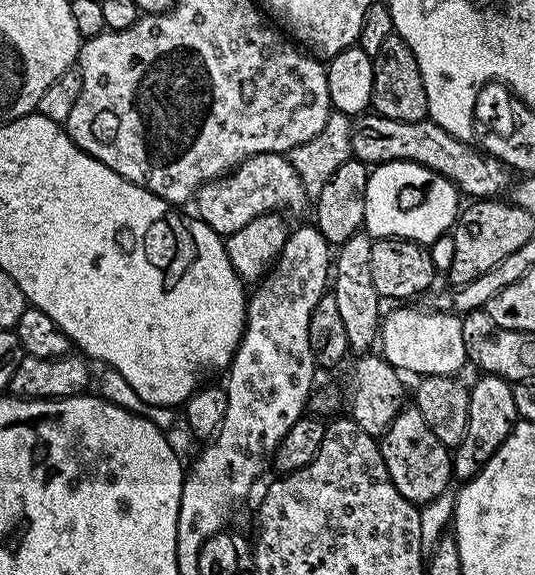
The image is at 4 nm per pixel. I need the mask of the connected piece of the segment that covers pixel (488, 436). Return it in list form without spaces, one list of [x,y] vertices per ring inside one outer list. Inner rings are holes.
[[[490,373],[478,376],[478,378],[477,382],[472,382],[469,390],[471,415],[467,419],[467,435],[463,435],[463,443],[459,443],[451,453],[453,476],[461,483],[469,481],[485,466],[487,459],[491,459],[491,455],[499,451],[503,439],[507,439],[509,430],[518,420],[513,385],[504,381],[502,377],[496,377]]]

